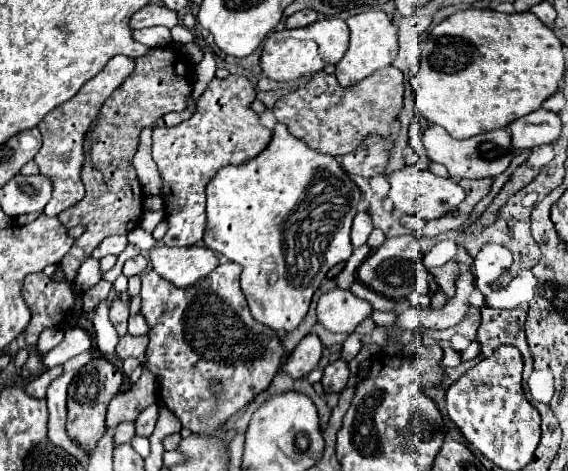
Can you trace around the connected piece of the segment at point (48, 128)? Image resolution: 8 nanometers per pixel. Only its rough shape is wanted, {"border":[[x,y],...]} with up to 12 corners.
{"border":[[118,55],[38,123],[48,217],[84,197],[84,135],[136,63]]}

